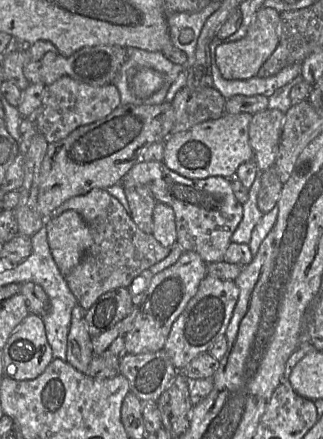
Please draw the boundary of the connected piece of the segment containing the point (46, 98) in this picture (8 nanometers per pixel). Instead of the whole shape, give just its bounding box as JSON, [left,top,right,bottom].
[33,76,121,143]

